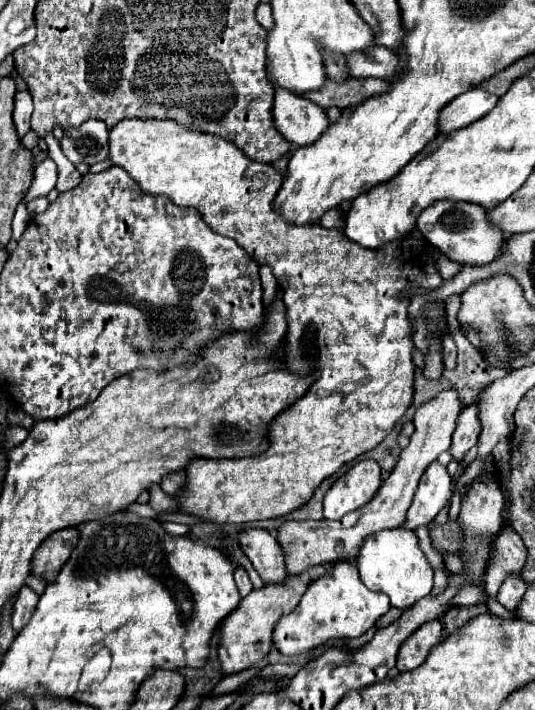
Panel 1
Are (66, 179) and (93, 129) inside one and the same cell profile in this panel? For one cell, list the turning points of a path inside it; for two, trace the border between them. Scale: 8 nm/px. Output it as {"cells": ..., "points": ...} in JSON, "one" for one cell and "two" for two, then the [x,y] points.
{"cells":"two","points":[[60,142],[60,149],[63,151],[63,154],[65,154],[65,156],[75,165]]}

